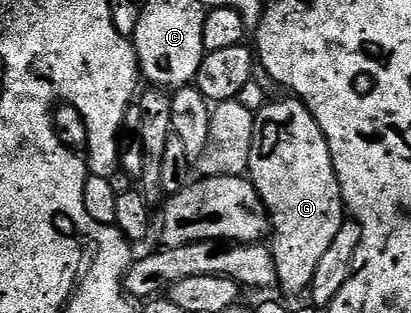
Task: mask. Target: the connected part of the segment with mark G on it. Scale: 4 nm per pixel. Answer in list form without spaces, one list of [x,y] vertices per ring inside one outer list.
[[[297,97],[278,99],[267,107],[257,108],[254,116],[254,136],[252,153],[248,157],[248,178],[253,183],[256,193],[262,198],[266,214],[270,217],[272,232],[272,250],[274,264],[278,274],[277,286],[283,287],[290,295],[309,292],[310,283],[314,280],[316,265],[320,265],[328,245],[336,239],[336,233],[344,226],[344,204],[340,181],[332,165],[332,153],[328,141],[312,113]]]

